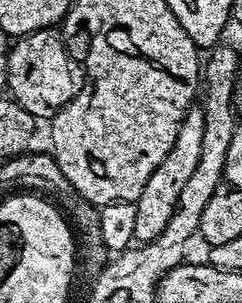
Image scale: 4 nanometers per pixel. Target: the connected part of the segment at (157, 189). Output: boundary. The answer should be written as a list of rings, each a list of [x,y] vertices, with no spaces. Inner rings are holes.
[[[192,106],[182,116],[180,126],[176,130],[176,138],[169,141],[162,161],[155,168],[149,169],[148,182],[138,191],[138,199],[133,201],[136,206],[136,234],[138,244],[147,244],[154,240],[168,226],[168,218],[178,209],[180,193],[188,183],[188,177],[196,170],[196,162],[200,162],[200,149],[204,139],[204,110],[201,106]]]

